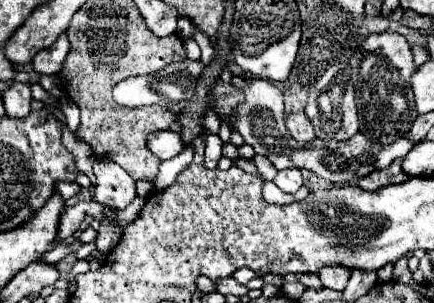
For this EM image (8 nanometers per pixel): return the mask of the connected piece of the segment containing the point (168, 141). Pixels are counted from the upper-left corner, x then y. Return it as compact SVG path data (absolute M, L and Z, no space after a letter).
M165 130L165 132L153 132L147 140L147 146L149 150L159 156L161 160L169 160L173 156L177 156L179 152L183 152L183 140L177 132L171 132L171 130Z

